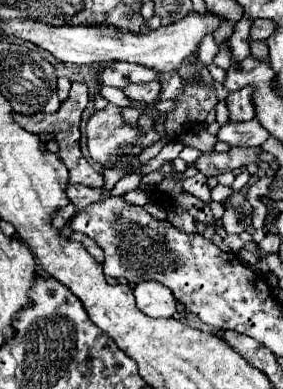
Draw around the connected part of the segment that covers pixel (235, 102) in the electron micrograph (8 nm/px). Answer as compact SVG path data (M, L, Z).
M245 87L237 93L231 93L227 97L227 107L229 107L229 119L233 123L251 121L255 117L255 107L251 103L251 89Z

